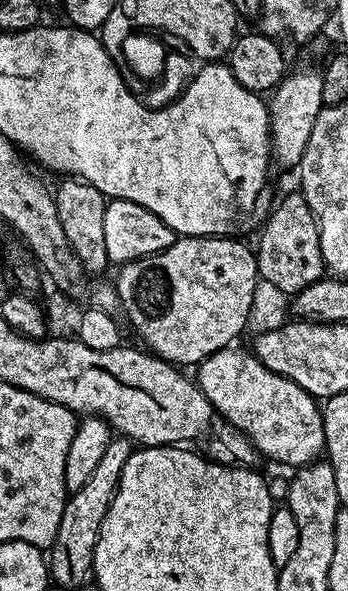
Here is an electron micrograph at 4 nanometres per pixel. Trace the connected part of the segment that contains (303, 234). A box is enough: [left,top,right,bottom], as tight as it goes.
[256,191,324,294]

